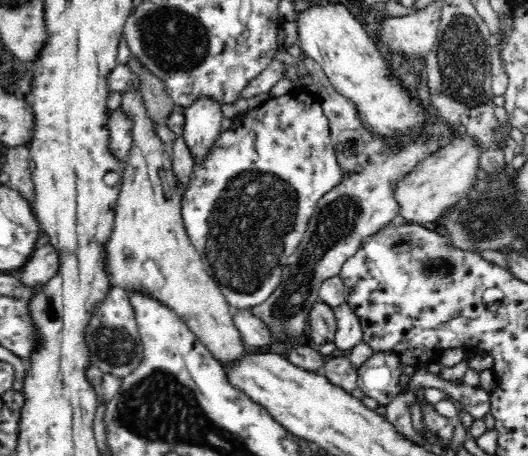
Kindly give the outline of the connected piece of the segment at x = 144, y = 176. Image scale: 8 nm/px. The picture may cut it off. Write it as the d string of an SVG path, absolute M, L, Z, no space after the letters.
M136 89L121 94L121 113L128 114L133 122L133 143L128 156L123 161L124 175L121 177L119 198L115 207L112 235L105 244L105 269L110 285L118 285L129 293L144 293L168 306L188 326L188 329L211 352L223 366L240 361L250 349L243 343L240 332L232 321L232 307L223 296L218 284L210 277L202 265L200 252L195 248L181 216L181 197L176 187L172 170L171 152L160 137L156 136L155 123L148 116L142 96Z

